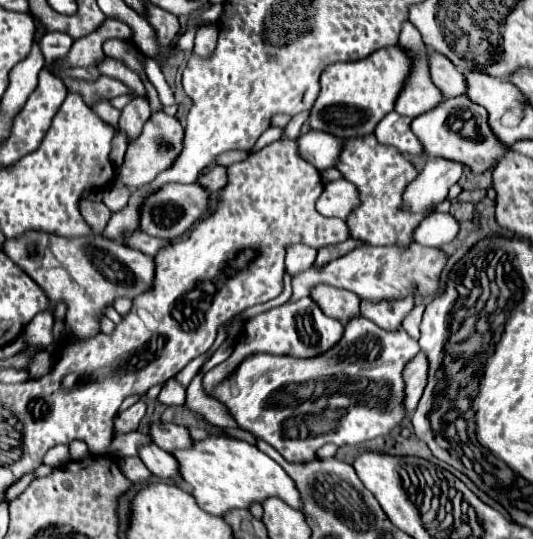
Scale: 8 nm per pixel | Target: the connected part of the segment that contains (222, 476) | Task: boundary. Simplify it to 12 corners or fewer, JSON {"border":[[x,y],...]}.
{"border":[[210,436],[176,450],[202,510],[302,494],[256,446]]}

